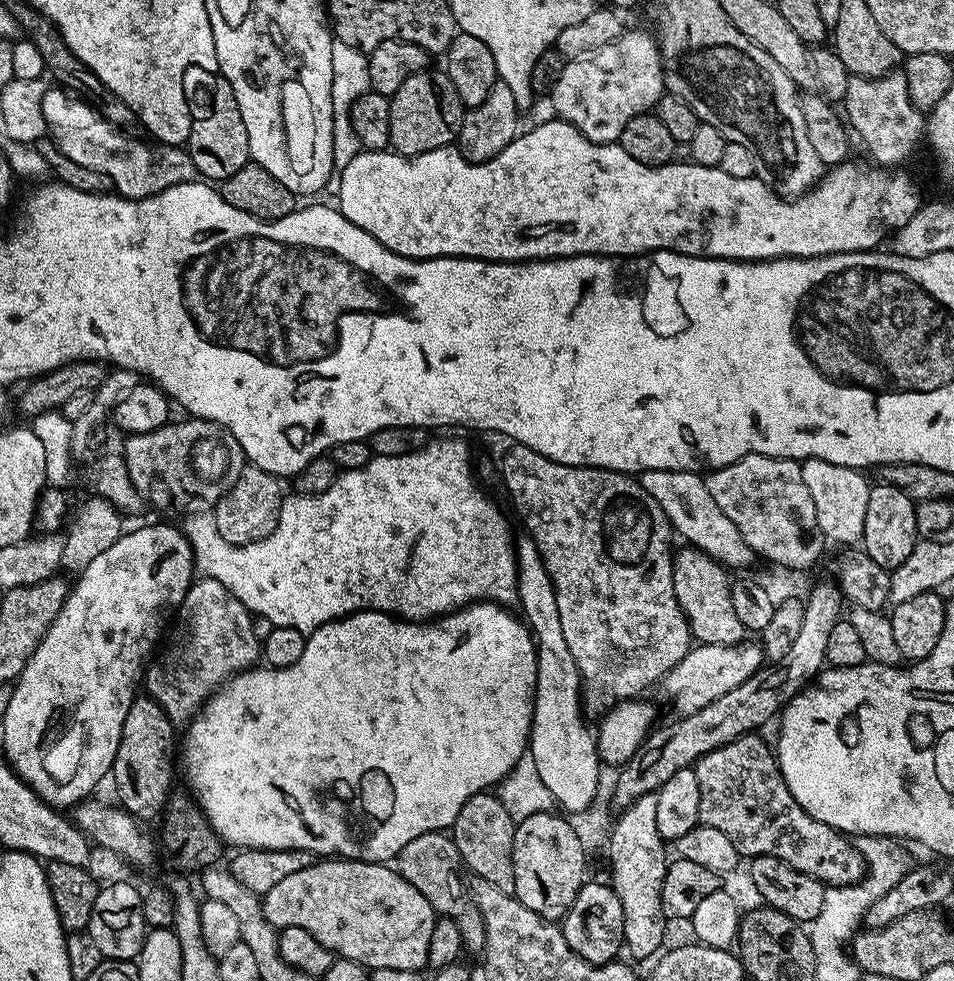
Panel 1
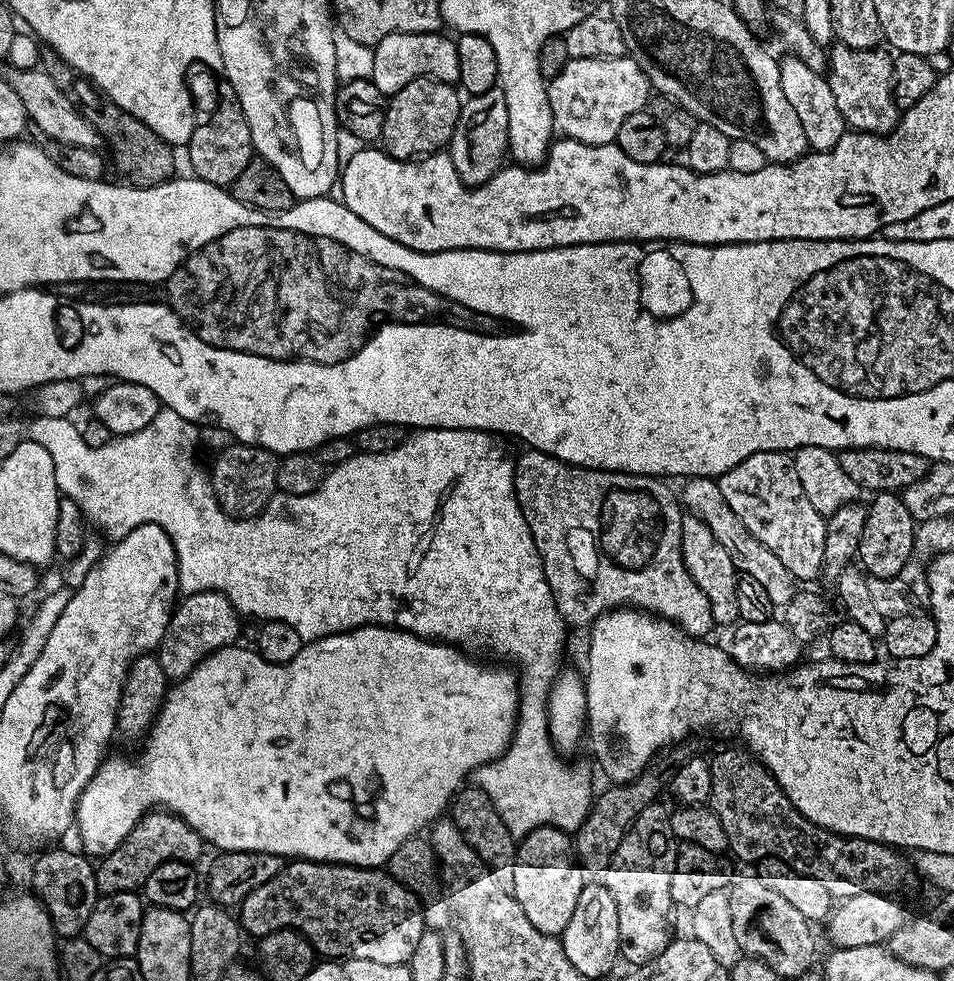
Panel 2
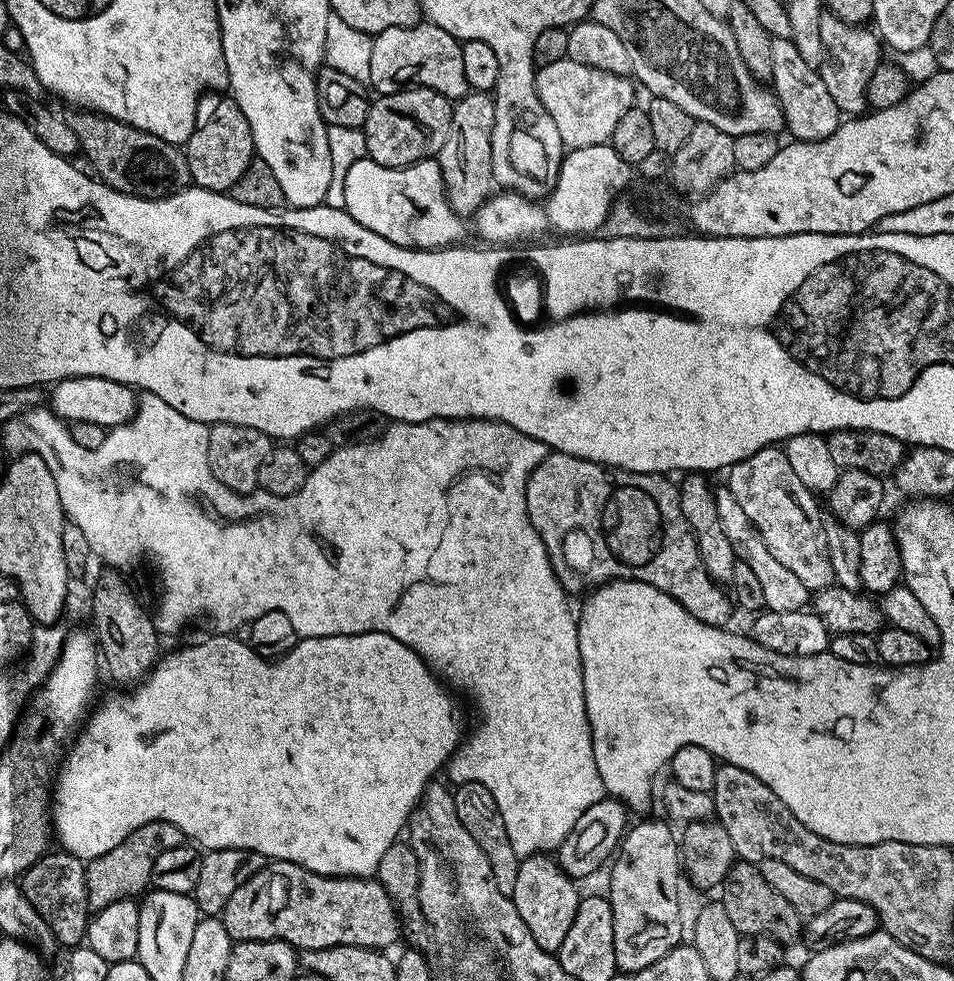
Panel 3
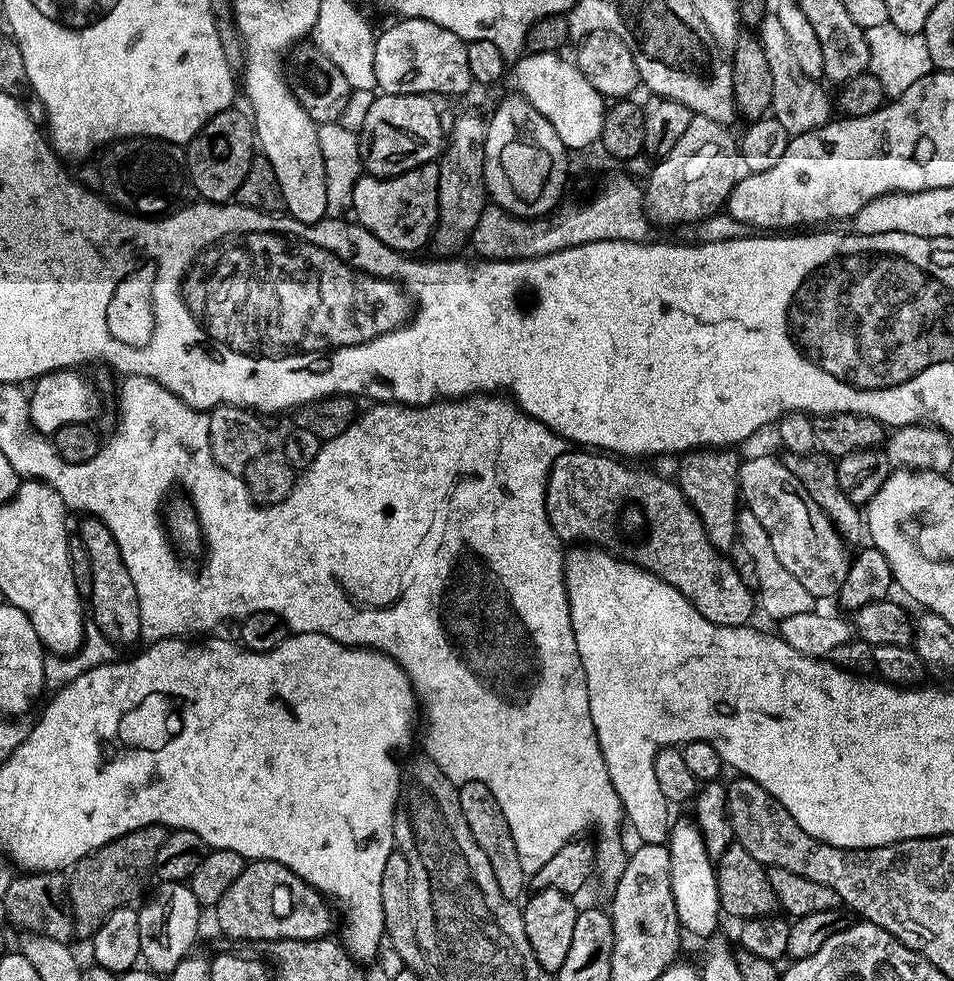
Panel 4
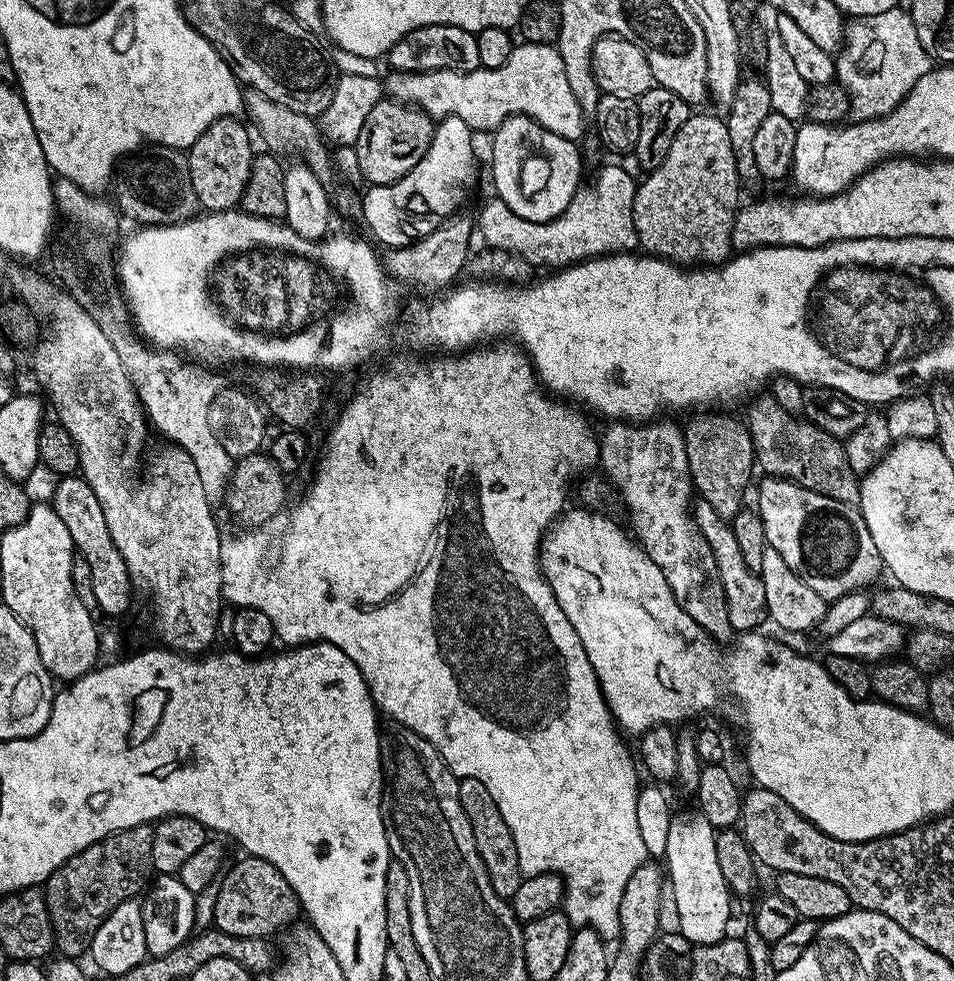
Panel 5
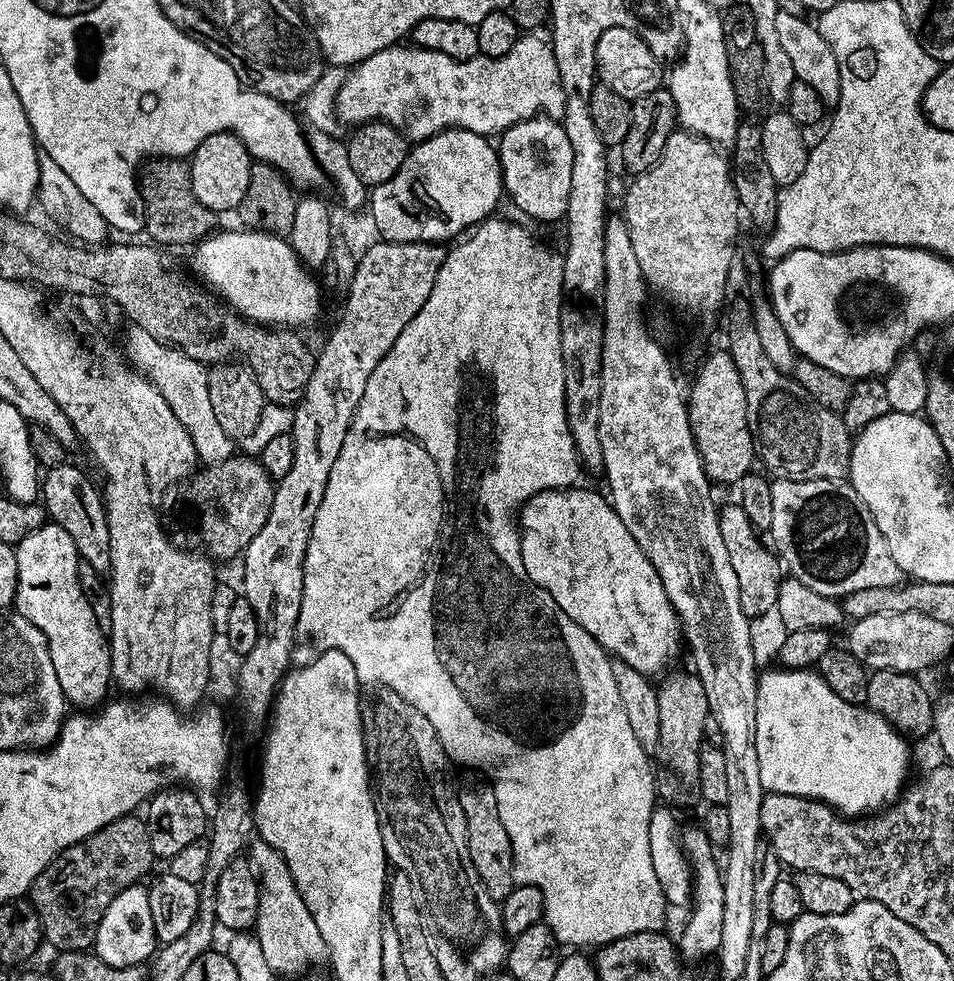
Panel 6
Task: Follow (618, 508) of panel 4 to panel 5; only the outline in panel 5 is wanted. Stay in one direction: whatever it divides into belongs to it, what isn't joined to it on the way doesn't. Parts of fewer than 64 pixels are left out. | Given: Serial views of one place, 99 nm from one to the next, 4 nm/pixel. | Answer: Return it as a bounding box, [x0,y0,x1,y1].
[694,499,768,634]

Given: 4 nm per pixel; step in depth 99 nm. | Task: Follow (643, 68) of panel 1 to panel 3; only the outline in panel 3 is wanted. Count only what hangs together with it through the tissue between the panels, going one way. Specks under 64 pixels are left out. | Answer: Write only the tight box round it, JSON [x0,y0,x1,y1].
[536,58,636,150]

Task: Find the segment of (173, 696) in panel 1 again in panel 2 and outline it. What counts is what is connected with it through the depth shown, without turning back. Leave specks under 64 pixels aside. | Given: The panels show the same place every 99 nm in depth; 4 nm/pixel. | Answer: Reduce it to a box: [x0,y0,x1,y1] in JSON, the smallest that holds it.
[158,592,242,681]

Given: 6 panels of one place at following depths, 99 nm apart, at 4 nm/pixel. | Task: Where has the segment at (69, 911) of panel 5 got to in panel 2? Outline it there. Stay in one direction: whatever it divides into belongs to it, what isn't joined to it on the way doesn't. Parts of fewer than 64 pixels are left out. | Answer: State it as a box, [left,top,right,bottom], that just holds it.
[95,810,206,896]

